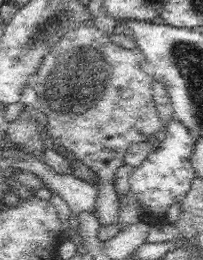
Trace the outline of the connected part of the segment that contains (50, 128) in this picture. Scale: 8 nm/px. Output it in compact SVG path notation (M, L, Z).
M85 22L67 31L40 65L31 86L38 95L37 108L47 117L45 137L47 140L51 138L53 144L61 144L59 148L81 160L98 176L94 214L100 221L101 230L105 230L109 225L117 224L116 170L124 164L125 153L133 143L151 141L151 136L164 128L153 101L151 72L138 51L117 45L109 39L109 34Z

